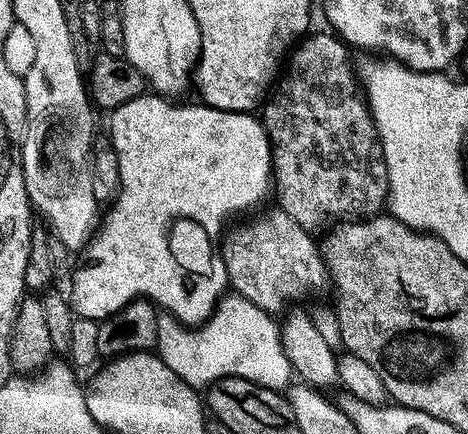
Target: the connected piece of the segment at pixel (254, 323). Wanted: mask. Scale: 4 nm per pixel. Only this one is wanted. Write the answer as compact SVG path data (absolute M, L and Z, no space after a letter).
M228 294L218 304L213 318L206 324L195 328L179 323L172 315L161 315L157 346L158 355L173 373L195 390L207 389L216 381L223 380L226 377L244 378L248 382L258 384L261 388L286 390L291 387L296 373L282 345L282 333L279 325L277 323L274 325L274 322L276 320L273 315L258 309L256 304L252 304L250 300L237 294Z

